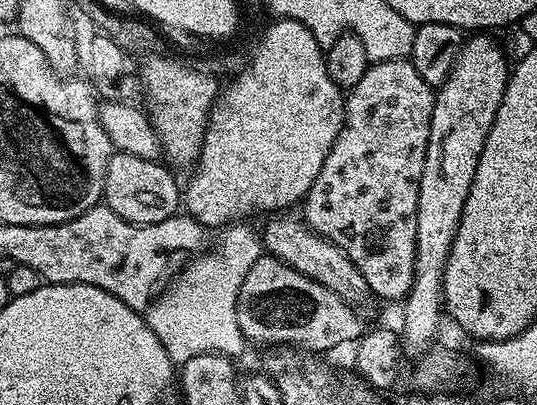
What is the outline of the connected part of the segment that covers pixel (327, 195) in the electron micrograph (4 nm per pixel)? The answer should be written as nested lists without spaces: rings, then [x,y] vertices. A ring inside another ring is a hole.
[[[410,59],[390,60],[380,64],[371,64],[361,74],[361,82],[357,86],[349,89],[345,96],[347,113],[343,119],[343,129],[341,134],[333,142],[329,154],[325,154],[325,163],[321,165],[321,174],[313,178],[313,186],[309,186],[305,199],[302,201],[301,212],[302,219],[319,236],[325,236],[340,248],[345,250],[345,254],[365,274],[365,282],[369,282],[372,293],[383,300],[396,300],[402,302],[406,300],[409,290],[413,286],[413,274],[415,273],[415,251],[417,250],[417,198],[419,197],[419,187],[421,186],[421,174],[425,170],[425,154],[429,146],[429,130],[431,129],[431,119],[433,118],[433,106],[435,105],[435,92],[417,74]]]

